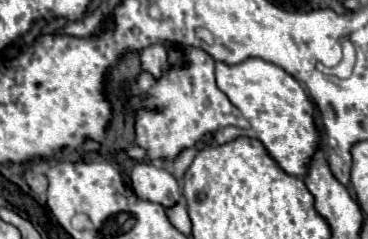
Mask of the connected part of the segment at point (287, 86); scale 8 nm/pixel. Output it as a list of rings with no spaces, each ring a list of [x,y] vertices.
[[[246,59],[238,65],[226,65],[216,61],[216,83],[228,95],[228,99],[244,113],[250,121],[250,129],[226,127],[220,129],[214,139],[218,143],[234,141],[236,137],[260,139],[276,163],[294,177],[306,177],[310,163],[324,147],[322,131],[316,125],[316,109],[308,99],[304,87],[284,69],[262,59]]]

